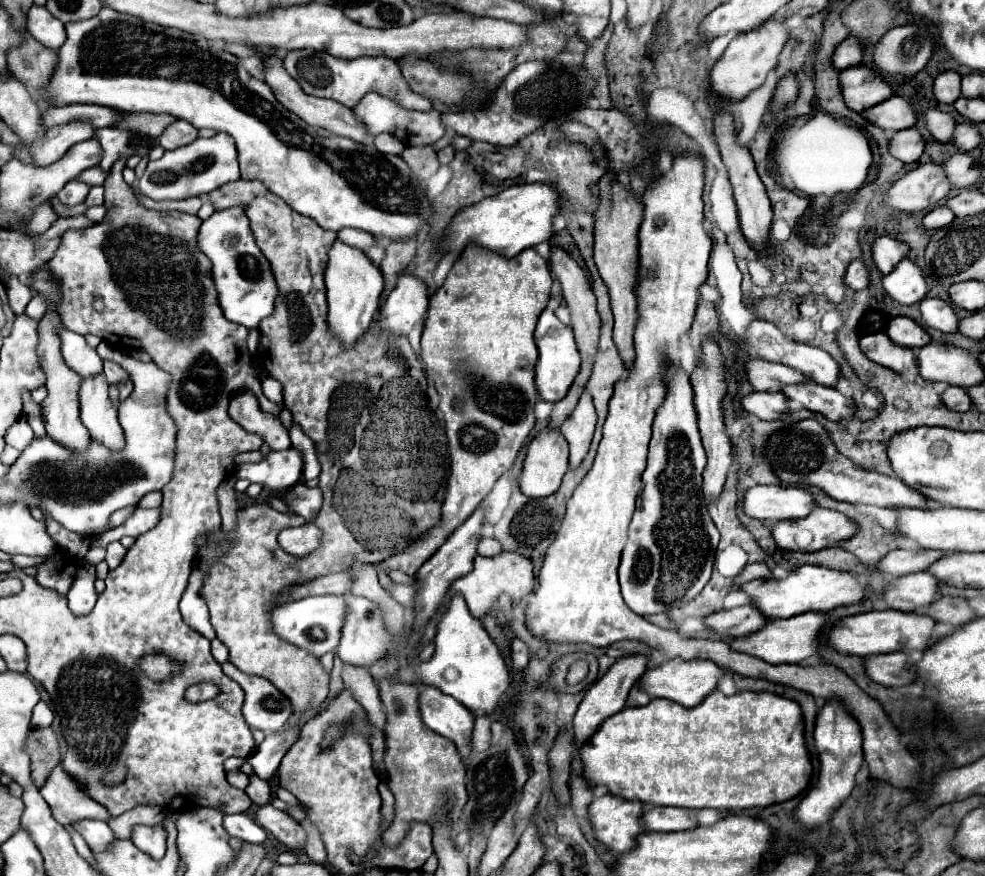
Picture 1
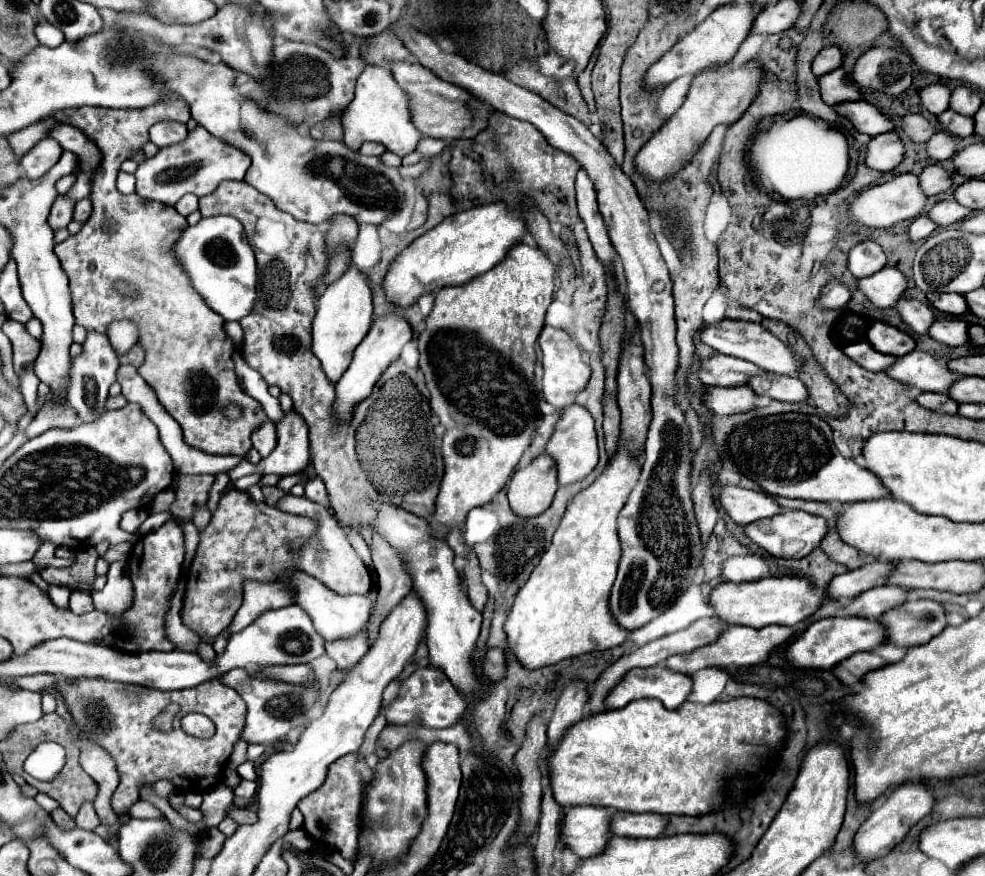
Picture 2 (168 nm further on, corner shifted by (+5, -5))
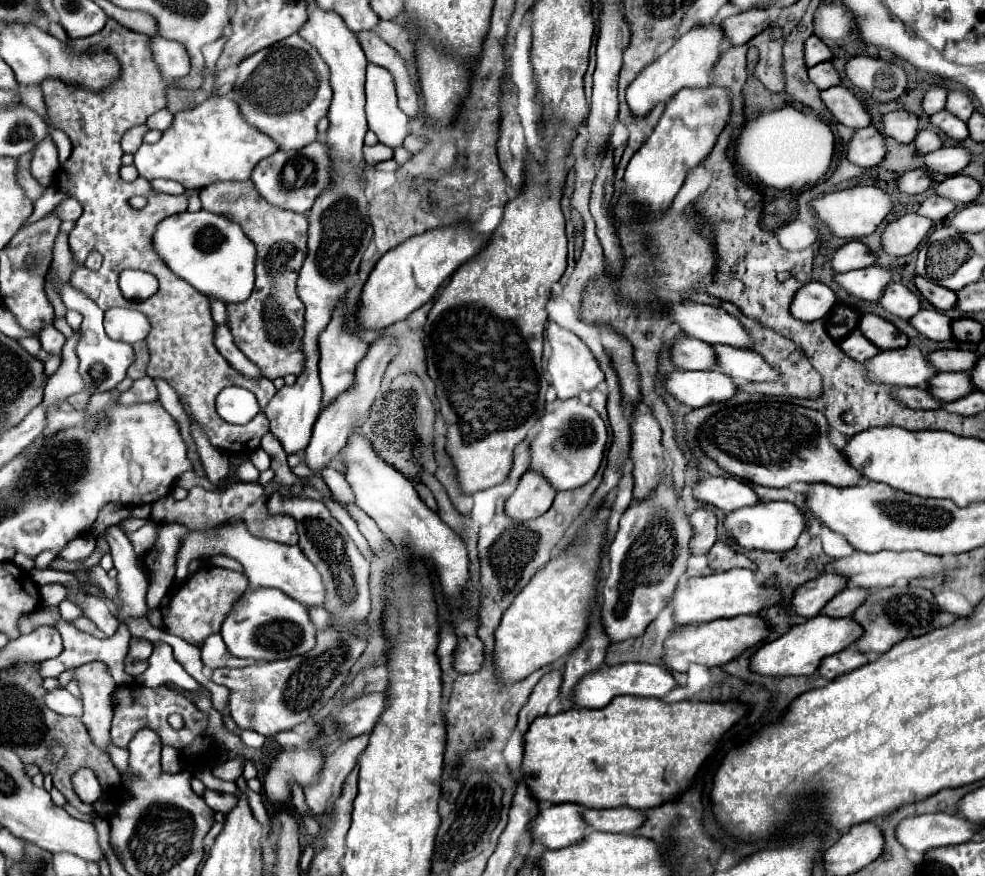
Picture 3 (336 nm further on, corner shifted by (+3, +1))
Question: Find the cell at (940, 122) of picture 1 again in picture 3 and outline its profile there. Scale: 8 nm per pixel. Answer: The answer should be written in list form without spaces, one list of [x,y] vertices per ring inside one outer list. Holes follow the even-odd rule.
[[[904,109],[892,111],[882,117],[882,135],[892,137],[898,143],[912,143],[918,133],[918,117]]]

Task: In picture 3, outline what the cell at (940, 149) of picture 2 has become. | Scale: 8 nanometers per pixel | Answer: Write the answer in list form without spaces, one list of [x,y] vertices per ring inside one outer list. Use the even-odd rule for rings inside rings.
[[[918,131],[916,139],[914,139],[914,147],[920,155],[926,155],[930,151],[936,151],[942,147],[942,139],[938,133],[934,131]]]

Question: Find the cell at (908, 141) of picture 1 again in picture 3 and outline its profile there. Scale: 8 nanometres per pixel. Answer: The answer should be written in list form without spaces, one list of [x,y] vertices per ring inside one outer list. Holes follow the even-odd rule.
[[[874,127],[856,129],[846,149],[848,161],[858,167],[874,167],[884,159],[884,155],[884,139]]]

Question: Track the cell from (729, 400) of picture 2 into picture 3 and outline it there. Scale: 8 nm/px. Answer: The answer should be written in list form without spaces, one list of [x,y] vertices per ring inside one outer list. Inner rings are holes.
[[[672,371],[666,375],[664,389],[686,407],[704,407],[736,395],[732,377],[720,371]]]

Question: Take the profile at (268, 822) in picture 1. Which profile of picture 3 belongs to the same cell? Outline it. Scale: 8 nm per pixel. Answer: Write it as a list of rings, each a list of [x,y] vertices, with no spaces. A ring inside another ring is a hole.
[[[206,789],[202,797],[208,807],[212,807],[214,811],[222,811],[222,813],[228,813],[236,805],[236,797],[230,793],[218,793],[218,791]]]

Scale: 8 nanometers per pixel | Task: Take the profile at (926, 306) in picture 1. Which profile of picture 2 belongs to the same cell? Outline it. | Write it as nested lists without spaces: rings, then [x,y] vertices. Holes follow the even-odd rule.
[[[900,299],[894,309],[900,313],[904,323],[908,323],[920,335],[928,333],[928,327],[934,323],[932,309],[916,299]]]

